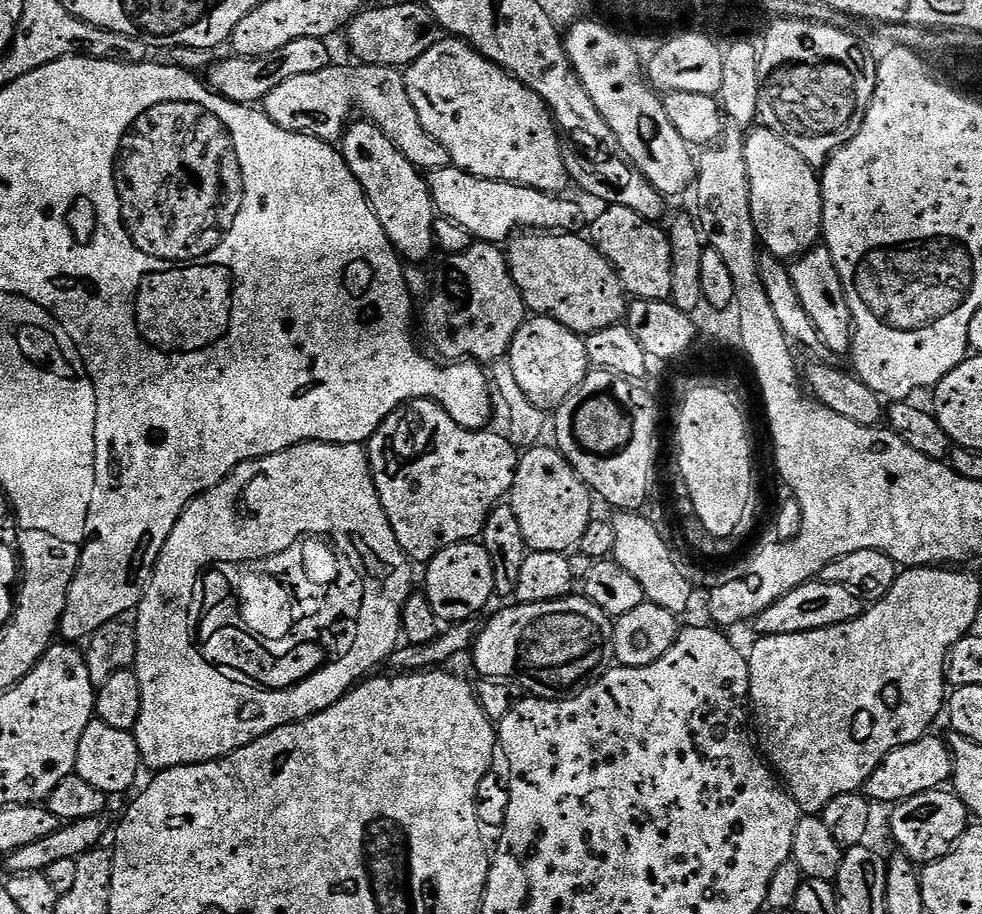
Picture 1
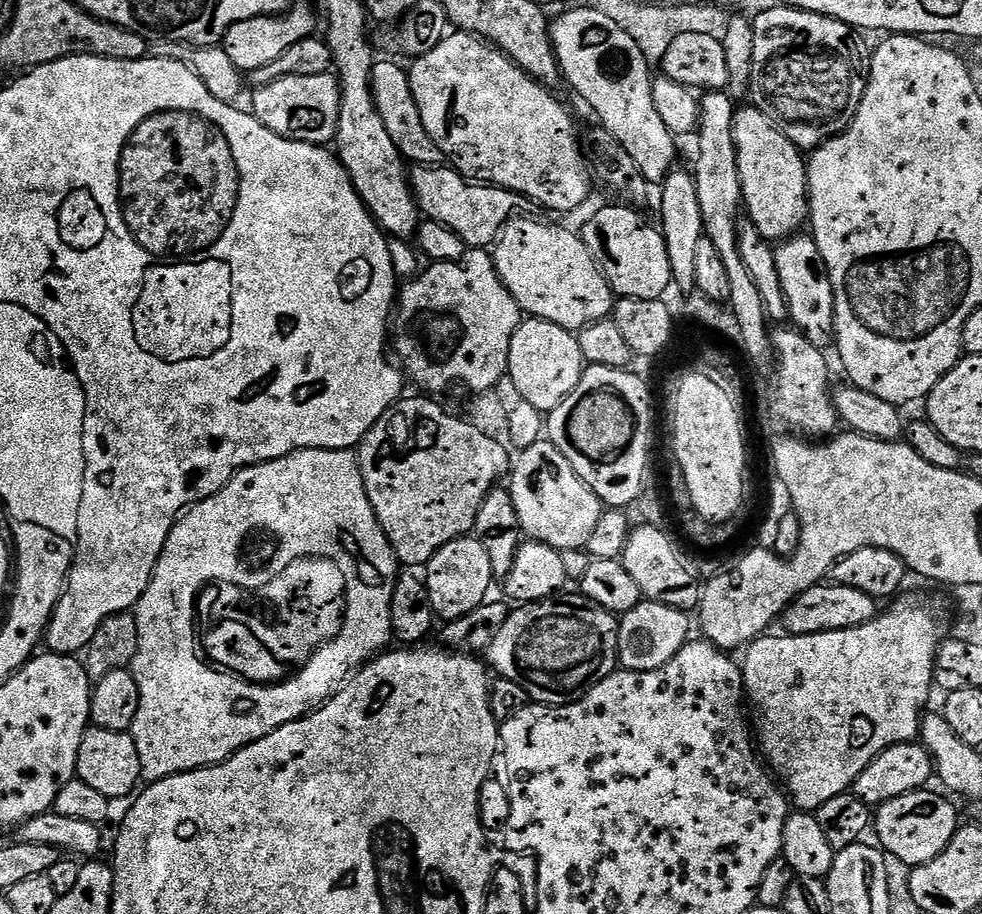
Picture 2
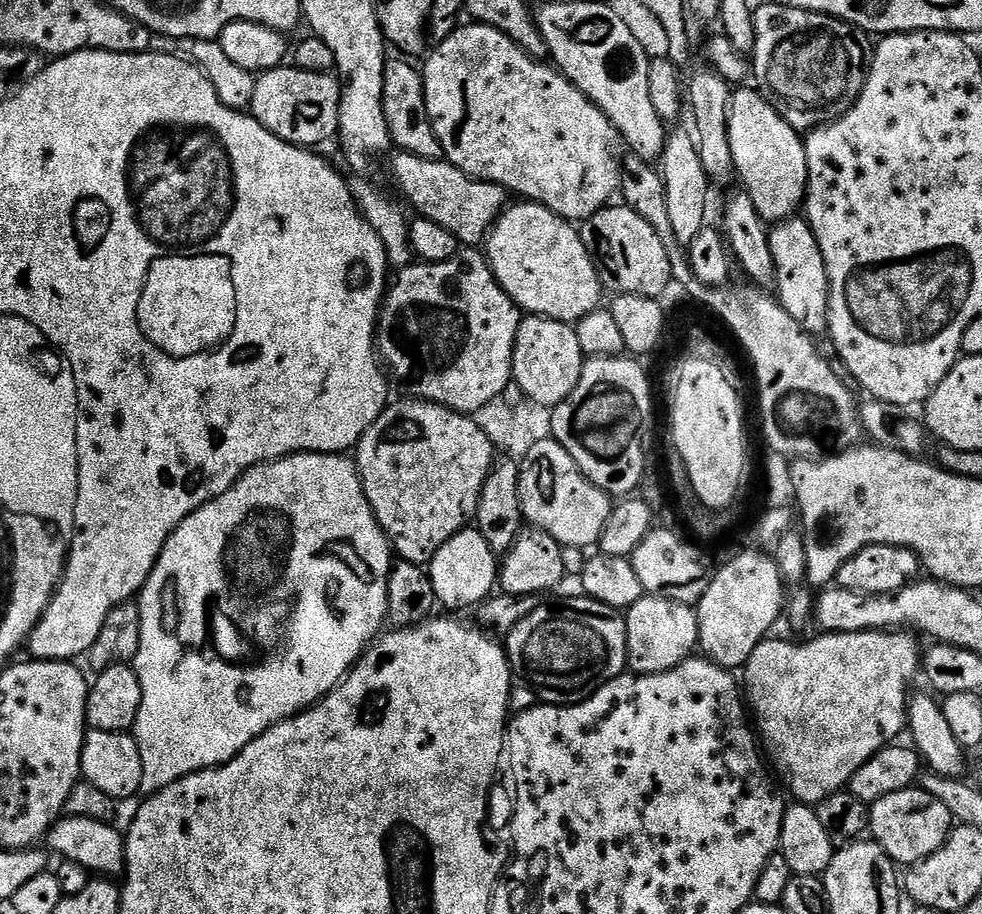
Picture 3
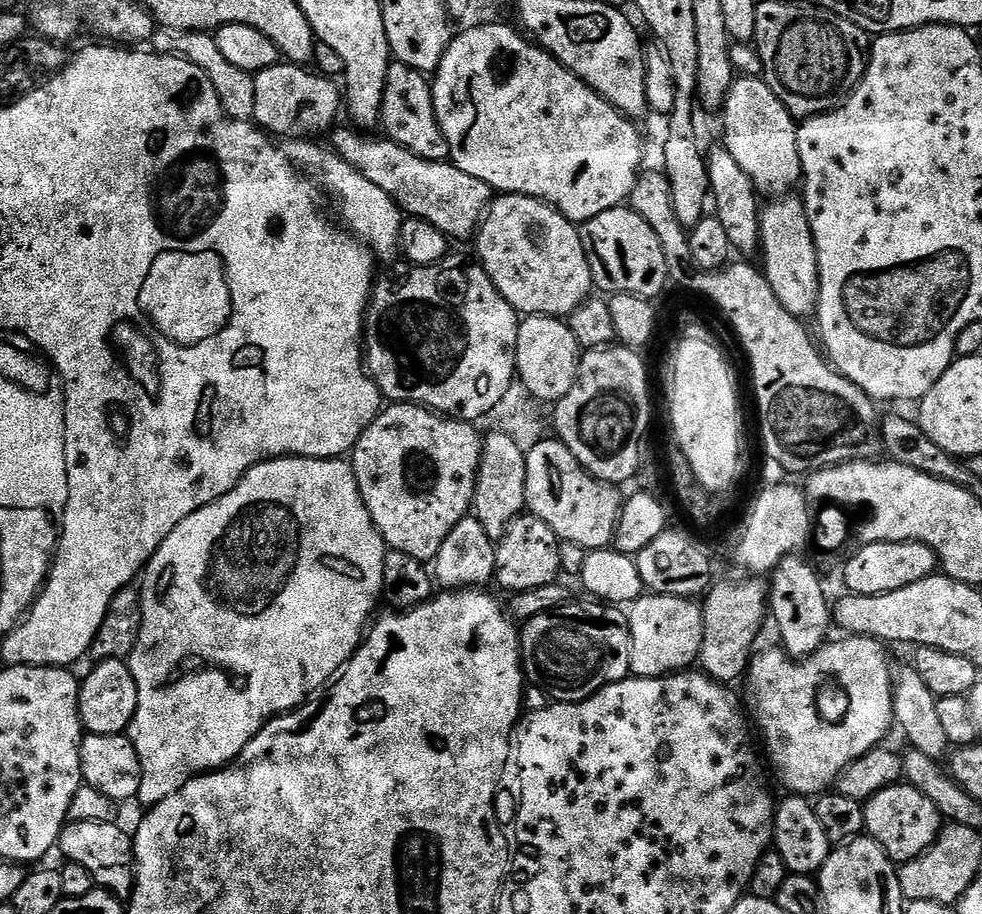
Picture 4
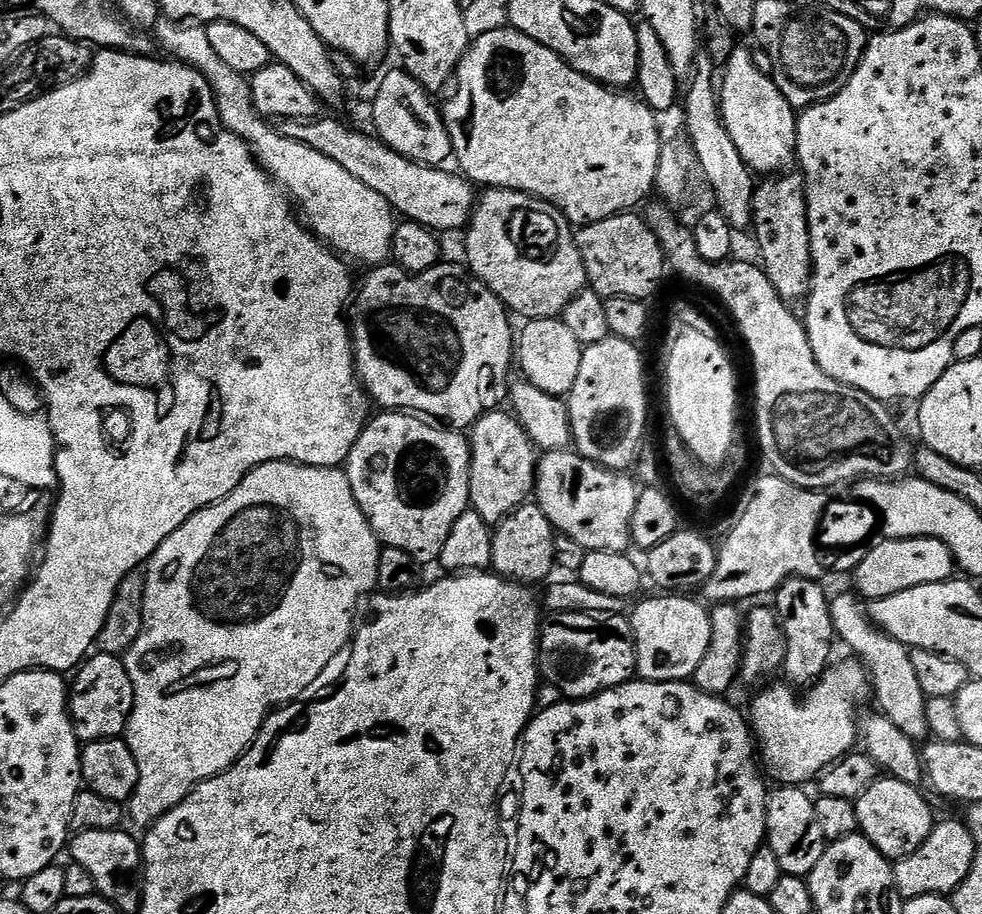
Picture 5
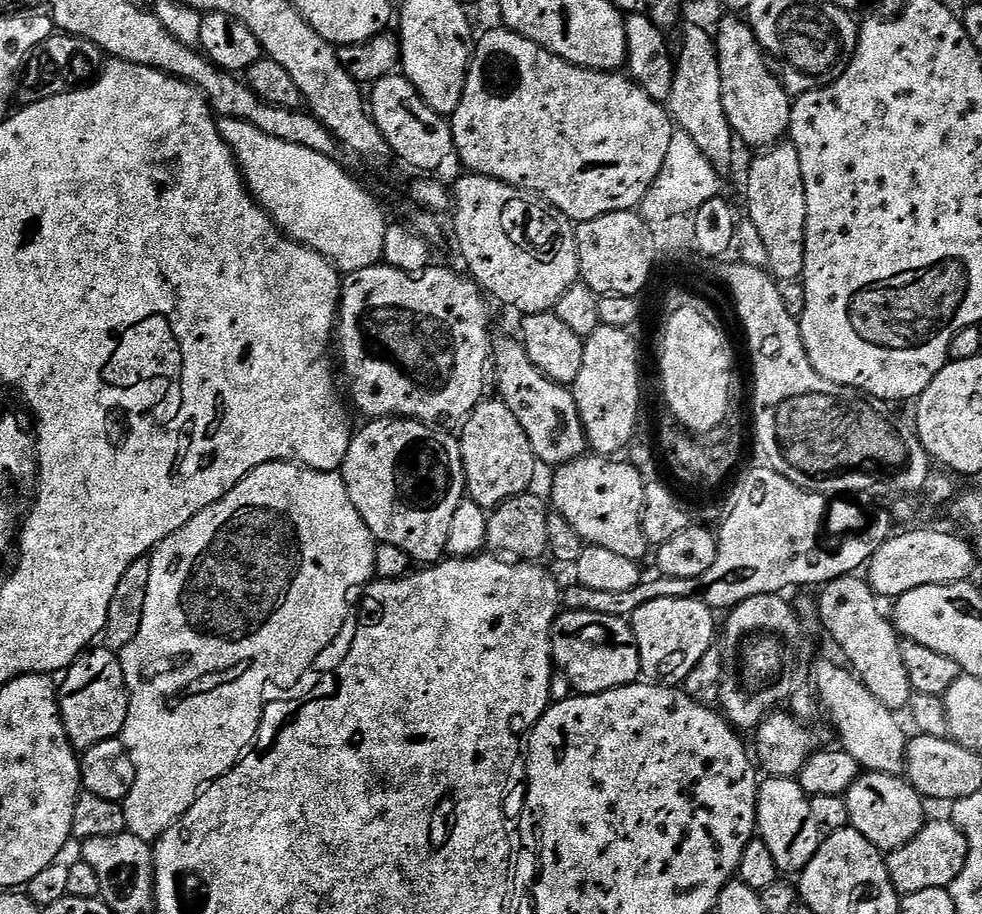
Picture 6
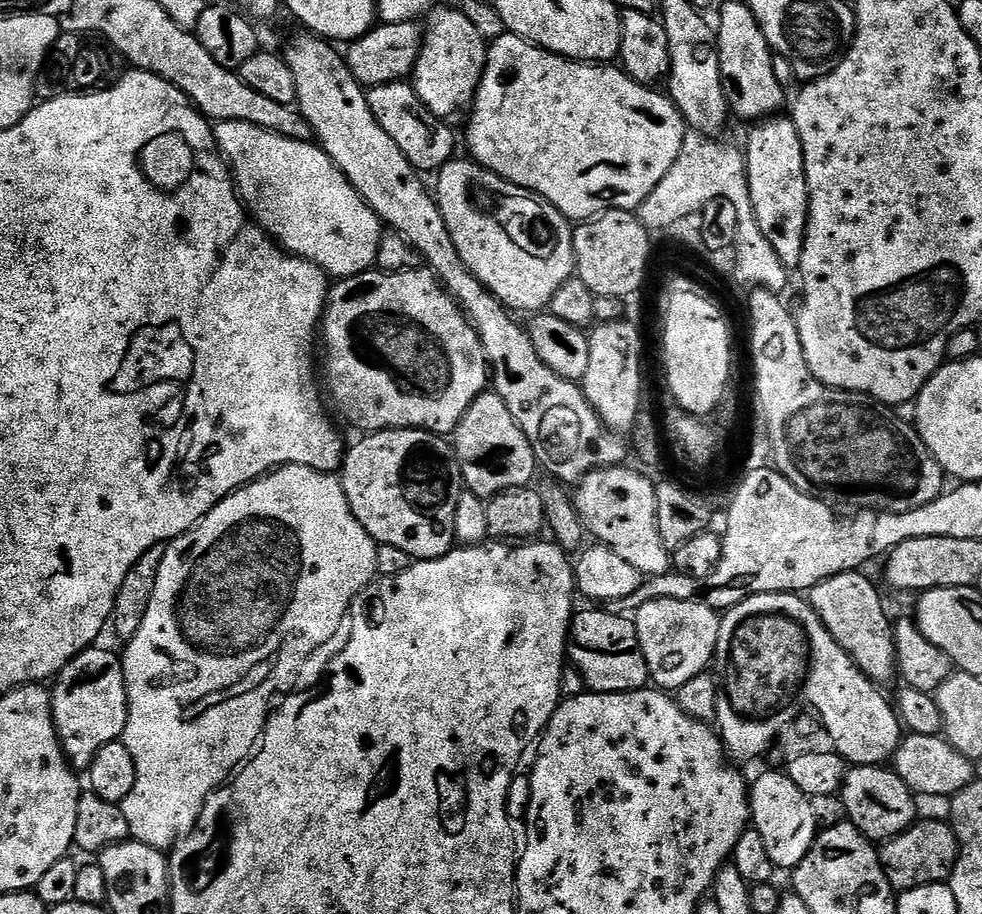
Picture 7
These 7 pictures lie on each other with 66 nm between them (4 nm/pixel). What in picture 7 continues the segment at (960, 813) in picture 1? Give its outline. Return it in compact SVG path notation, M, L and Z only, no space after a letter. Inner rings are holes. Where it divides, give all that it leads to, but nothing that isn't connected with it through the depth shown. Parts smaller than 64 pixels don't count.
M862 764L847 769L842 799L848 815L847 823L853 824L868 840L887 842L900 836L917 823L916 800L911 788L888 766Z

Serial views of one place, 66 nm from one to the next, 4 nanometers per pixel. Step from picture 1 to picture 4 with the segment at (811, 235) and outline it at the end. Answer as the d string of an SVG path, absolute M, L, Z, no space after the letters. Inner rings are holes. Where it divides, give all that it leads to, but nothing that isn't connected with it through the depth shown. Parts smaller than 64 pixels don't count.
M740 76L733 79L724 99L723 147L746 170L757 193L764 198L787 196L801 183L800 155L798 154L797 117L789 114L786 106L778 102L778 94L770 90L763 79Z

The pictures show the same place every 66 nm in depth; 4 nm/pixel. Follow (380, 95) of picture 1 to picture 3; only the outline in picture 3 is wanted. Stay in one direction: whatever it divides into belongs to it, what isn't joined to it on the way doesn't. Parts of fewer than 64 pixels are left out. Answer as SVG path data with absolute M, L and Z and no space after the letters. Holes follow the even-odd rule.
M396 58L400 60L385 59L384 62L384 113L386 114L386 122L388 123L388 133L392 135L392 143L401 152L409 152L418 158L426 158L427 160L444 159L444 151L438 142L438 138L432 129L430 118L426 114L426 98L424 97L424 77L421 69L416 68L415 63L409 62L404 58ZM295 66L271 68L257 79L254 98L250 105L251 115L270 134L282 138L288 144L312 146L316 140L316 84L318 77L303 72Z

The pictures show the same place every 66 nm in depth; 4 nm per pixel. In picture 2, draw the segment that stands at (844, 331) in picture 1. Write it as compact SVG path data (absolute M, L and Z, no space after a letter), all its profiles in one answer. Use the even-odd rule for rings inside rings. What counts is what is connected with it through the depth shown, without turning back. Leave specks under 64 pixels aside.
M797 234L777 243L775 250L778 278L782 278L782 288L786 294L786 302L789 304L789 315L795 327L808 334L813 334L812 332L816 331L831 333L834 328L834 293L832 283L828 281L824 259L820 256L815 240L812 239L811 235Z

